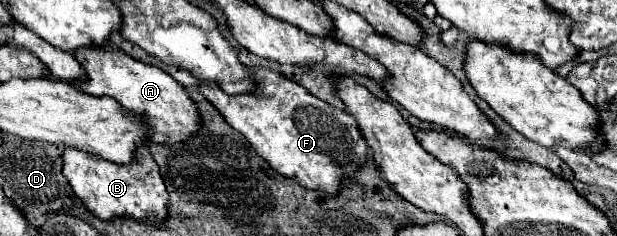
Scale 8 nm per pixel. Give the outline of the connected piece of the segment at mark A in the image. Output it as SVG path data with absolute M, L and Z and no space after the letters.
M111 45L101 49L83 47L75 51L75 57L83 65L87 73L87 81L77 81L73 85L95 97L103 97L103 95L113 97L125 109L141 115L155 129L155 135L151 137L153 143L175 145L177 141L187 141L187 137L191 137L191 133L199 129L199 109L195 109L191 95L159 67L151 67L141 61L135 61L133 57L125 55L121 49Z

